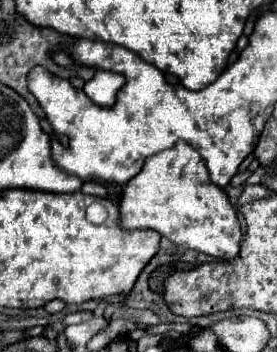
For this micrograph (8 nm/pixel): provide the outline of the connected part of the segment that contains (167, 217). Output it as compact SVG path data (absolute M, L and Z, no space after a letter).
M176 142L172 148L150 156L138 176L124 186L118 210L124 230L156 230L182 248L222 260L236 258L240 252L242 230L236 210L228 194L212 184L200 150L188 142Z

